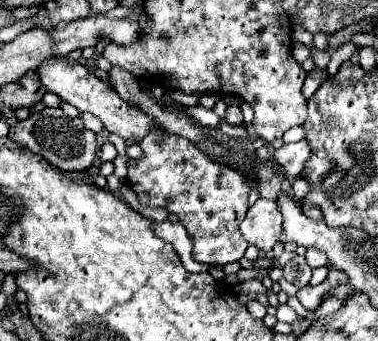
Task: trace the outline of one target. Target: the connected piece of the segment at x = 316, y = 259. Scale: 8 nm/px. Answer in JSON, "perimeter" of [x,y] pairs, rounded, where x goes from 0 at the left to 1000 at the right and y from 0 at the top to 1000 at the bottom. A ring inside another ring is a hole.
{"perimeter":[[[812,730],[807,760],[812,760],[812,771],[817,771],[823,789],[865,777],[865,754],[860,754],[860,742],[849,742],[849,736],[839,736],[839,730]]]}

